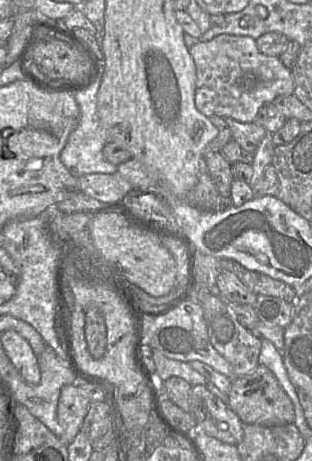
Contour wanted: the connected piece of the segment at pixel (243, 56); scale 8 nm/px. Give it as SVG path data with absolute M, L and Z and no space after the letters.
M222 34L209 41L198 41L189 49L196 66L195 105L207 117L231 117L241 123L254 122L260 108L276 97L294 94L292 70L279 57L267 56L258 50L256 40L249 36Z

